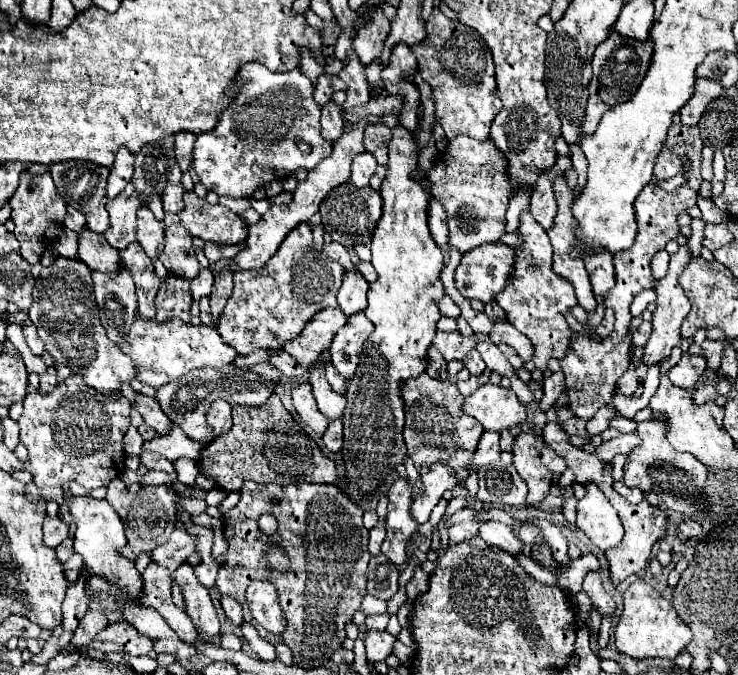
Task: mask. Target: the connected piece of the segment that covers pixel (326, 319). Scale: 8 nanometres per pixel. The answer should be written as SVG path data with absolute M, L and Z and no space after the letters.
M328 307L324 311L318 311L308 325L304 327L304 331L284 343L284 351L288 351L298 365L308 367L312 361L318 359L322 349L328 349L334 335L338 333L338 329L346 323L346 315L338 309L338 307Z

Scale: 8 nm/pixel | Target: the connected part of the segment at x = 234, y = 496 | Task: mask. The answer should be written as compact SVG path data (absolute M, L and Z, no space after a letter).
M228 493L226 499L218 505L218 511L220 511L220 519L224 519L224 515L228 515L228 511L232 507L236 507L236 503L240 501L240 493Z

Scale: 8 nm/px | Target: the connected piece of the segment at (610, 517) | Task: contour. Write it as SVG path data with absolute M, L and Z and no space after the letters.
M586 483L586 495L578 501L578 519L576 525L590 537L590 541L600 549L606 551L620 543L624 529L620 517L616 515L614 507L600 491L598 485Z

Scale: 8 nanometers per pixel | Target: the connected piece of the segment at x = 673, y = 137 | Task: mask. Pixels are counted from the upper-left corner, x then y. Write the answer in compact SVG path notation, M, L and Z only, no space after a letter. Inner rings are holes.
M674 123L668 129L668 139L658 153L654 165L656 179L670 179L674 175L685 175L691 189L698 192L703 179L700 175L701 153L704 147L698 127ZM688 157L691 167L685 169L682 159Z

